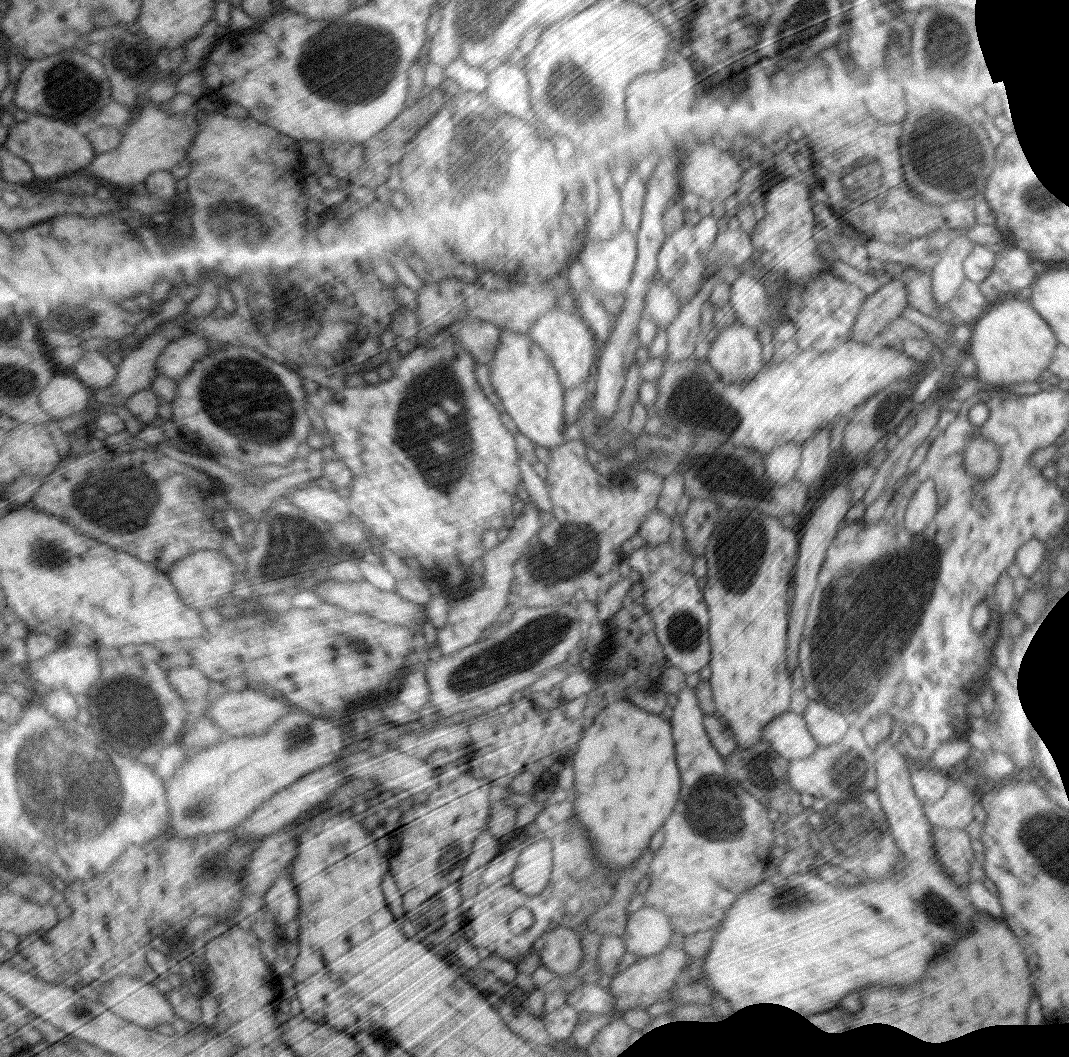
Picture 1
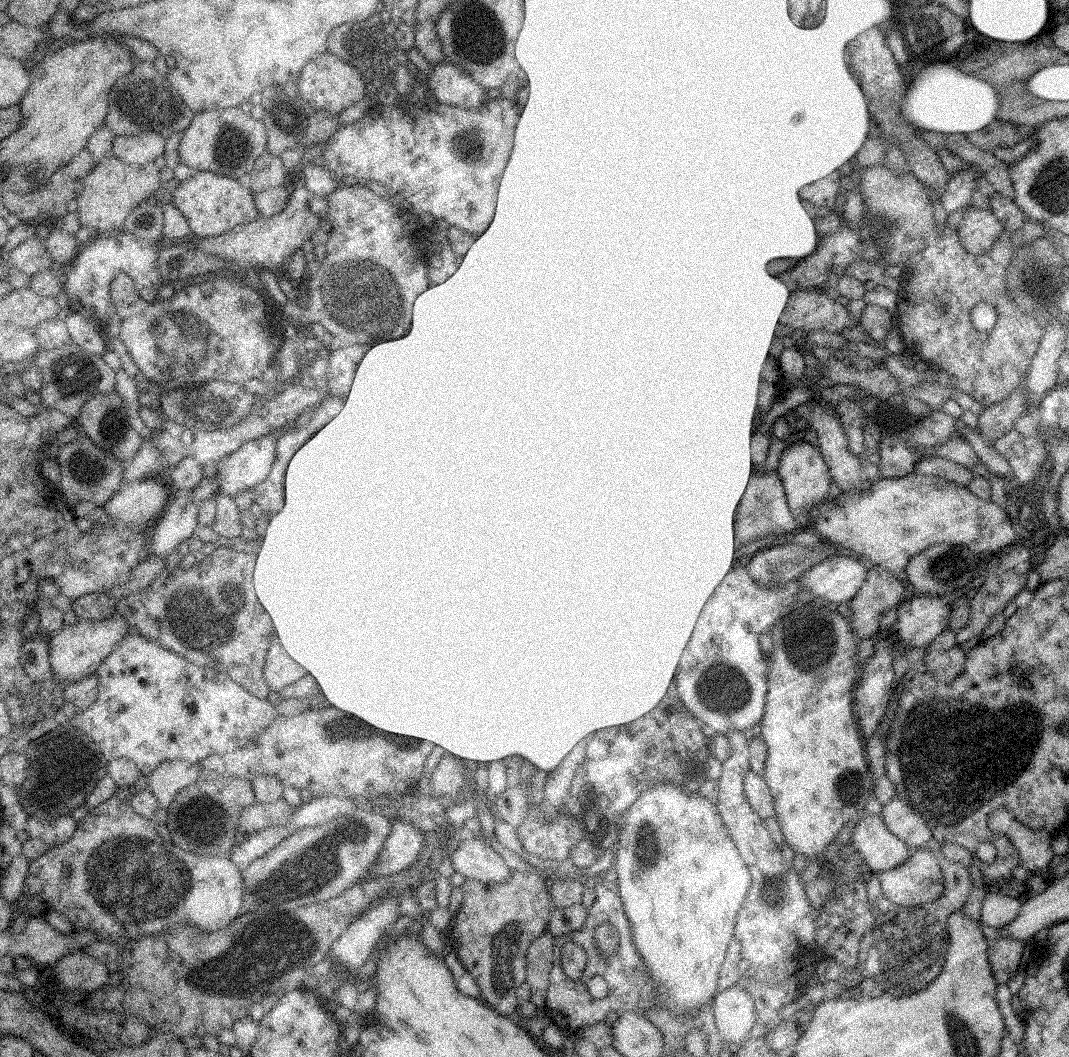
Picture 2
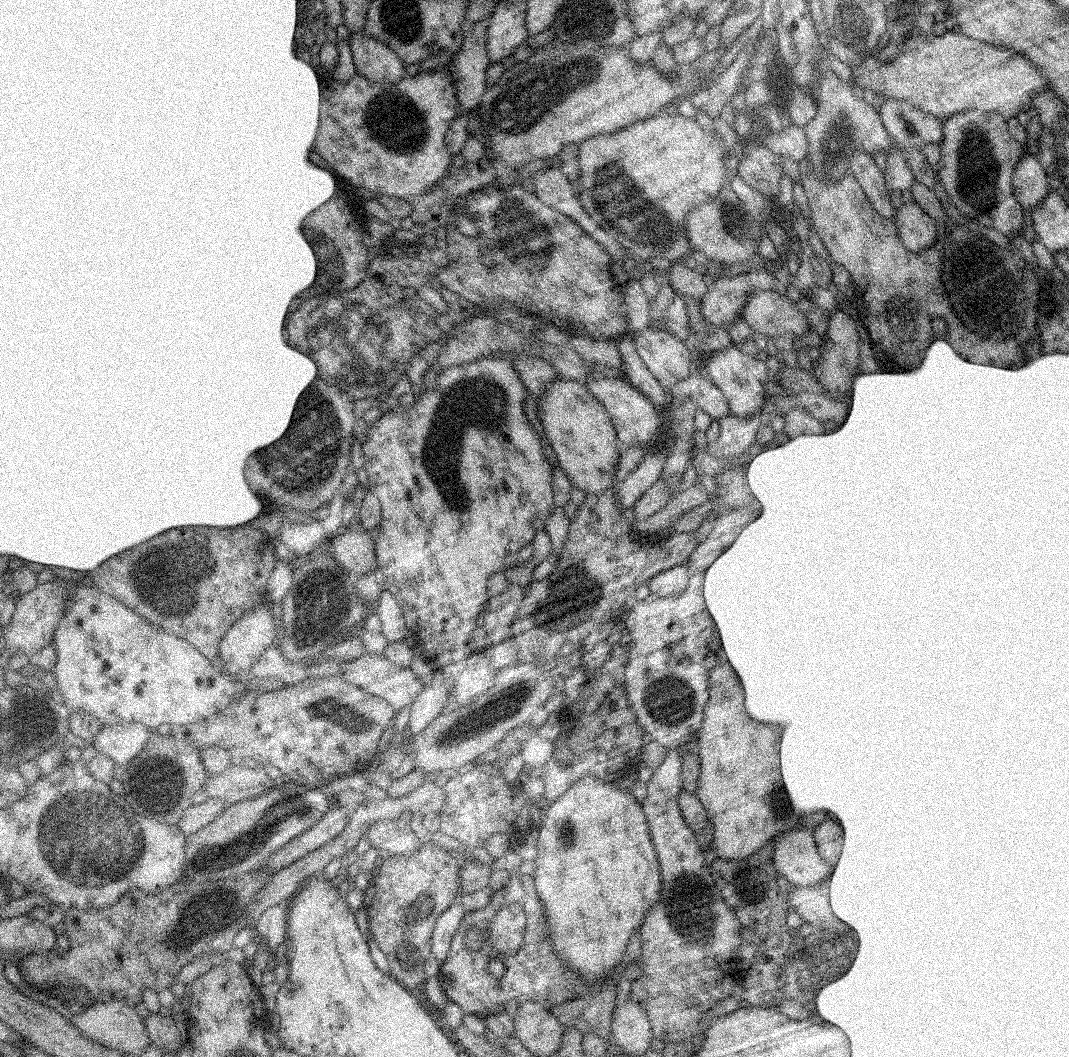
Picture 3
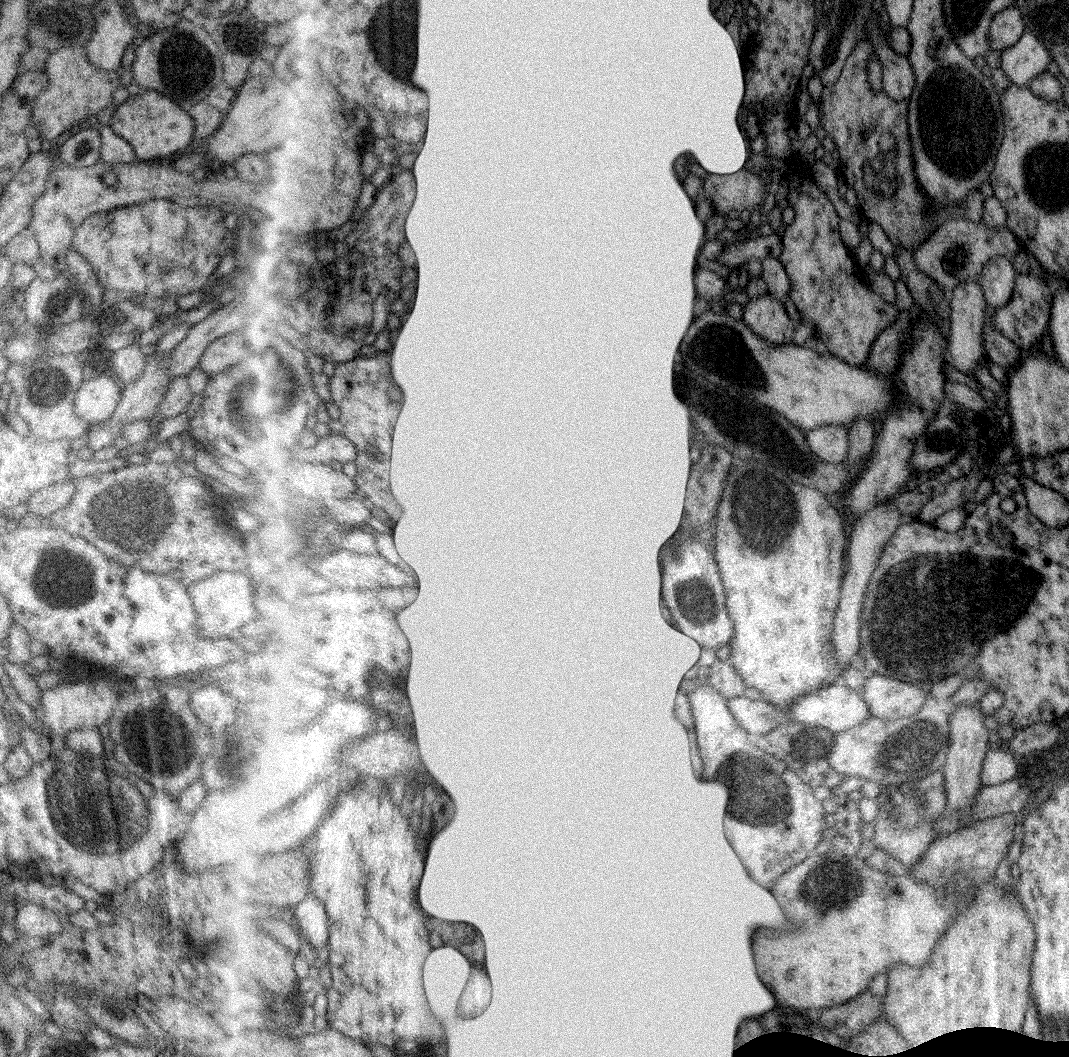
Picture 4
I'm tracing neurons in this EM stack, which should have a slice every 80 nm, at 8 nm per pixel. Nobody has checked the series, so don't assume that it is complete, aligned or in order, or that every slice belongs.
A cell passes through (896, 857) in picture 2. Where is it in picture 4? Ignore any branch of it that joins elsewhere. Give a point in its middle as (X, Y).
(830, 706)

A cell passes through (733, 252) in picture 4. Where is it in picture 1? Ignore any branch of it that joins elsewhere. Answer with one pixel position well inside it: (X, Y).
(735, 247)

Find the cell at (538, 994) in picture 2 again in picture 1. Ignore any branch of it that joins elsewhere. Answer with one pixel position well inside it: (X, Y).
(485, 849)

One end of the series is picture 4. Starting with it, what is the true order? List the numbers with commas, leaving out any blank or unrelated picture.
4, 1, 3, 2

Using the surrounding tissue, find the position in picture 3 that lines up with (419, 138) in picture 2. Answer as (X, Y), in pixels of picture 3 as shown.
(346, 115)

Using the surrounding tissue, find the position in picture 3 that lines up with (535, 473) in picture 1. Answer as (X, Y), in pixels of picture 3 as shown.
(561, 510)

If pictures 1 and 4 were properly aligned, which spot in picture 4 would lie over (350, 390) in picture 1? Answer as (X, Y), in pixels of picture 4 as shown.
(358, 364)

